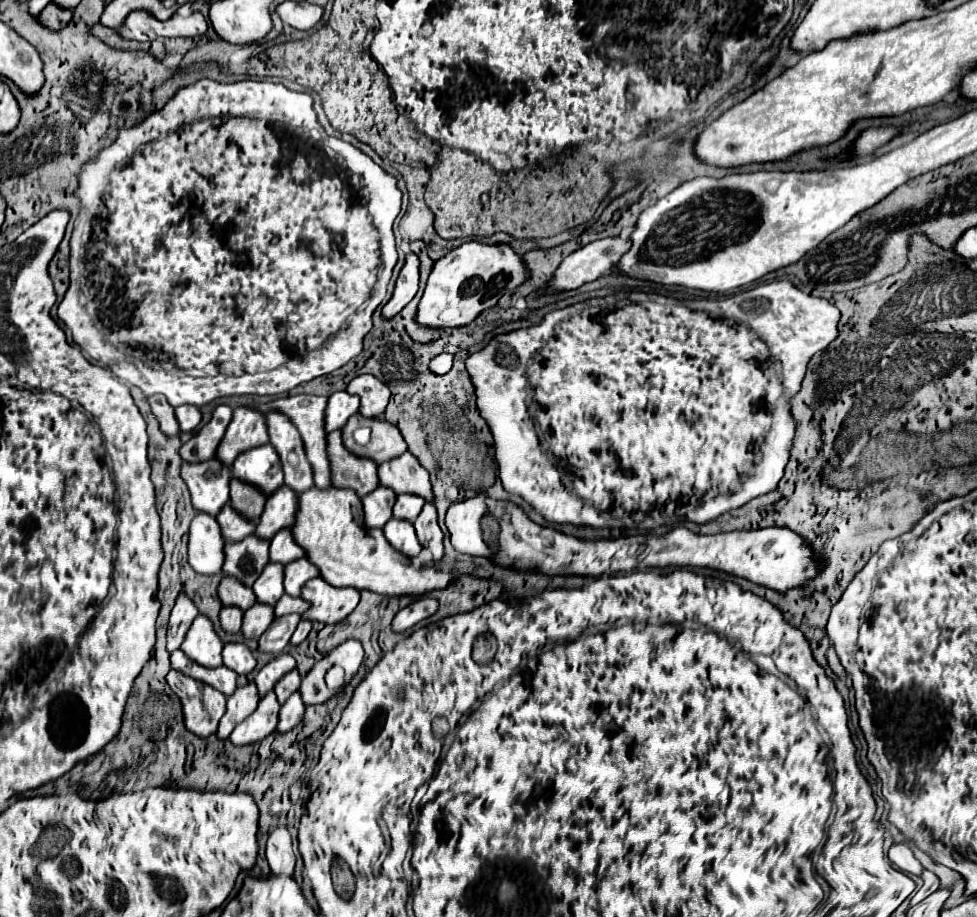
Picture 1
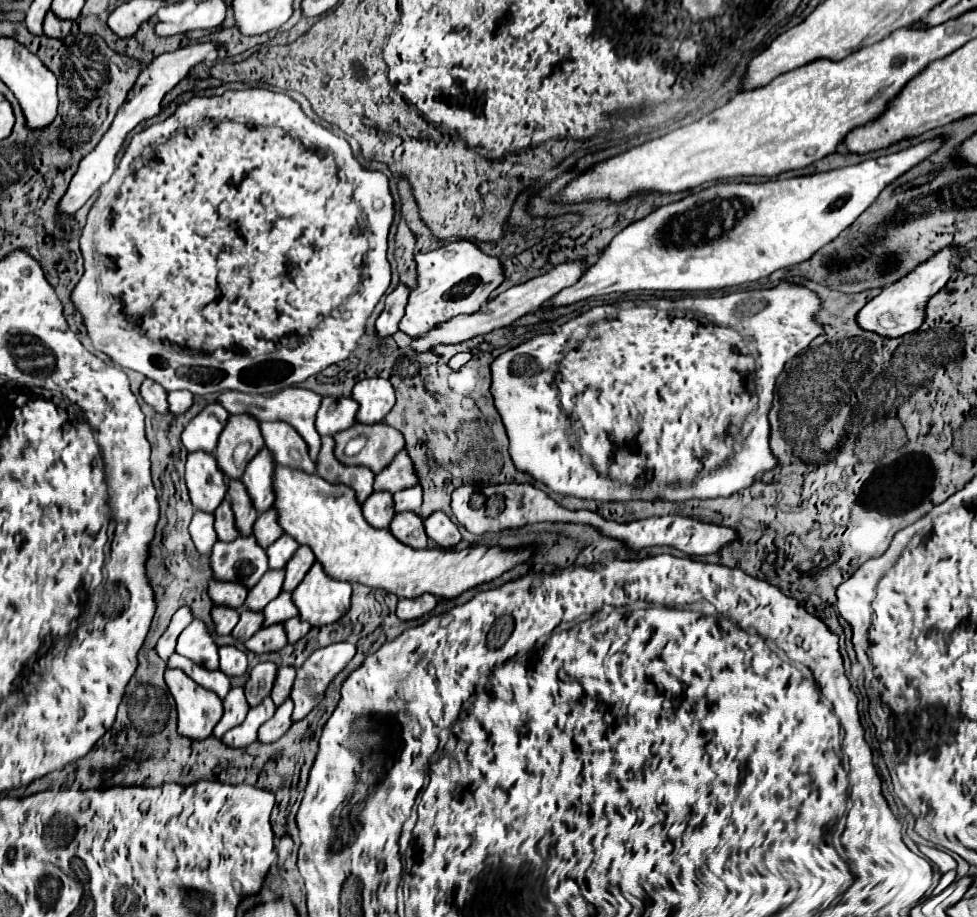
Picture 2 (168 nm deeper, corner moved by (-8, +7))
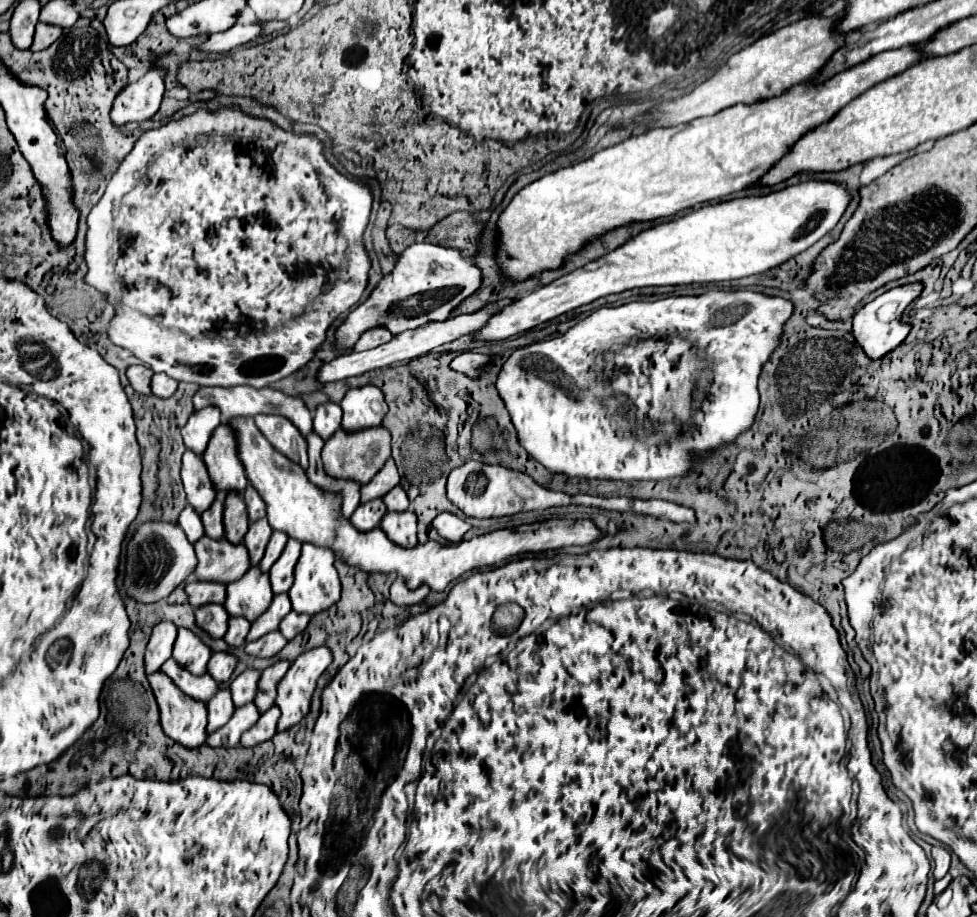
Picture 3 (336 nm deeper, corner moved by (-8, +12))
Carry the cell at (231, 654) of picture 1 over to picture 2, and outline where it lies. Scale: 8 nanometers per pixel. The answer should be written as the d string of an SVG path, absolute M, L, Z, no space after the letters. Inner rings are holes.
M222 646L220 648L220 670L226 676L240 676L248 668L246 654L242 650L236 650L234 646Z

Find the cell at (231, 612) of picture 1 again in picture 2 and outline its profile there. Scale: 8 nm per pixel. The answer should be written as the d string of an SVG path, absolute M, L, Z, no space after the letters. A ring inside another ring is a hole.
M212 606L210 616L214 620L214 630L218 636L226 636L232 632L232 626L238 622L238 612L226 606Z

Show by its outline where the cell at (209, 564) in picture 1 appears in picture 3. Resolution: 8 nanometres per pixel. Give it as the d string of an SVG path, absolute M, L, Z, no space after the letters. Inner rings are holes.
M186 505L186 509L184 509L182 515L180 515L180 527L182 527L184 533L188 535L188 541L190 541L190 543L194 543L194 541L198 541L200 537L204 537L202 519L200 519L200 515L198 515L190 505Z

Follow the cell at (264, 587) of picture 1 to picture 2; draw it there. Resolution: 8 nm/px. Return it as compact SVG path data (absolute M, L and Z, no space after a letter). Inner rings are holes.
M268 570L250 590L244 600L244 608L252 612L262 612L264 606L282 592L284 570Z

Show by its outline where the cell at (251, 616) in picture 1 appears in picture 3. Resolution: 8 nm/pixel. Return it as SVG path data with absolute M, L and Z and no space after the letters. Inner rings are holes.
M232 617L228 623L228 633L224 635L224 641L232 647L242 647L246 643L246 635L250 631L250 621L244 617Z

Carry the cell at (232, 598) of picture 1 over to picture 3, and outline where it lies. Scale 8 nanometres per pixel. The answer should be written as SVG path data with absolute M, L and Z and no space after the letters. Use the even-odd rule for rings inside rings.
M194 581L186 585L186 593L190 595L190 605L200 607L206 603L222 603L226 601L226 585L218 583L206 583L206 581Z

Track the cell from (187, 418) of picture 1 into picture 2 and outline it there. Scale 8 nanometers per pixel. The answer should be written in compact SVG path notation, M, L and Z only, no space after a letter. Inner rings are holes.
M172 390L168 392L168 406L172 414L182 414L192 406L192 394L188 390Z

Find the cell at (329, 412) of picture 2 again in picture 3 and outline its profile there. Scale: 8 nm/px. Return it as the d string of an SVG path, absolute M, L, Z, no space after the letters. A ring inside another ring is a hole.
M322 403L314 411L314 431L322 437L328 439L334 435L334 431L342 423L342 407L338 403Z

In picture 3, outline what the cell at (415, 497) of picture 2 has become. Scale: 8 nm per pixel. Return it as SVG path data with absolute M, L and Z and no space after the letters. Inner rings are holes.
M400 485L384 495L384 503L386 503L388 511L406 511L410 507L410 499Z

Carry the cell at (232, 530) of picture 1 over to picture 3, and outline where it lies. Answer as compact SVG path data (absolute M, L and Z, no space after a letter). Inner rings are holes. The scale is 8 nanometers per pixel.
M220 493L214 499L214 503L210 505L210 509L206 513L202 513L202 523L204 523L204 529L206 529L208 537L214 537L214 539L222 539L224 537L222 509L224 509L224 493Z

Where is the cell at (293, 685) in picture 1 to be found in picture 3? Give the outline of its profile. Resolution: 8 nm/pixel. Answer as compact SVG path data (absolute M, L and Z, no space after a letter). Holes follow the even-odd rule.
M278 661L272 667L268 667L268 669L262 671L262 677L260 677L260 683L258 683L258 693L256 693L256 699L254 699L254 703L258 705L258 709L262 713L268 711L274 705L278 681L286 675L288 667L290 667L288 661Z

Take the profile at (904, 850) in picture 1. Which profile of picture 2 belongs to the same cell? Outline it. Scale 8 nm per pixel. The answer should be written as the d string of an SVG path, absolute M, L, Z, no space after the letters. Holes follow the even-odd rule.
M920 846L920 852L922 852L928 860L932 860L932 862L942 870L942 874L946 874L948 870L954 870L954 868L956 868L954 858L952 858L948 852L944 852L944 850L938 850L938 848L932 848L932 846Z

